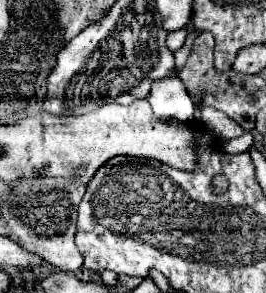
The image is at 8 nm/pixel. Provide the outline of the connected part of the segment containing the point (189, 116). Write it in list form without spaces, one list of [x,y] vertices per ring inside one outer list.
[[[168,75],[152,85],[148,97],[154,115],[158,119],[172,119],[172,121],[194,121],[196,105],[186,93],[186,87],[178,81],[176,75]]]

